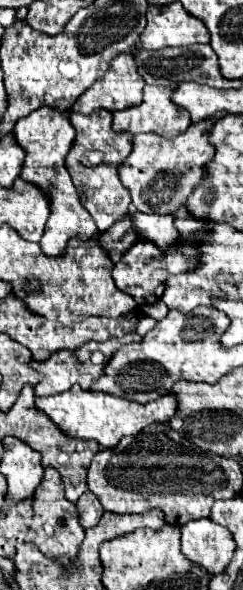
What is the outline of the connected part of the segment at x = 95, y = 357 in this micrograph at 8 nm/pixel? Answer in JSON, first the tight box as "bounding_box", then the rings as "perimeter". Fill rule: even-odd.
{"bounding_box":[31,343,109,395],"perimeter":[[[89,343],[77,347],[75,351],[63,349],[51,355],[47,361],[31,361],[31,367],[41,373],[43,381],[35,387],[35,393],[41,395],[57,395],[67,391],[71,385],[81,385],[89,389],[91,383],[103,373],[109,357],[105,355],[103,343]]]}

